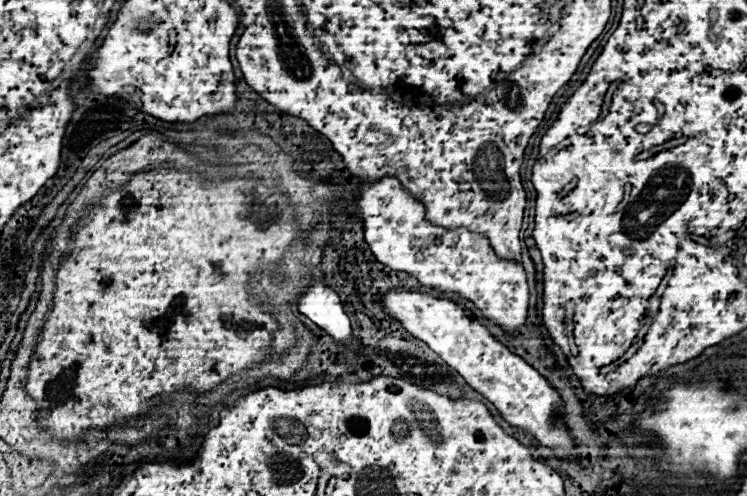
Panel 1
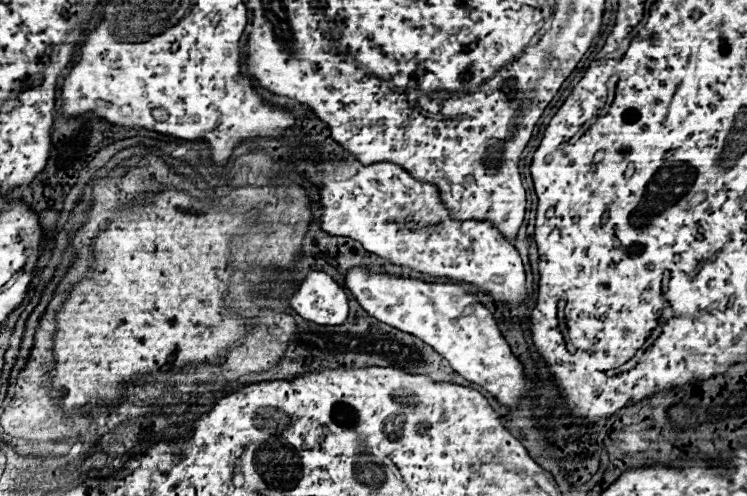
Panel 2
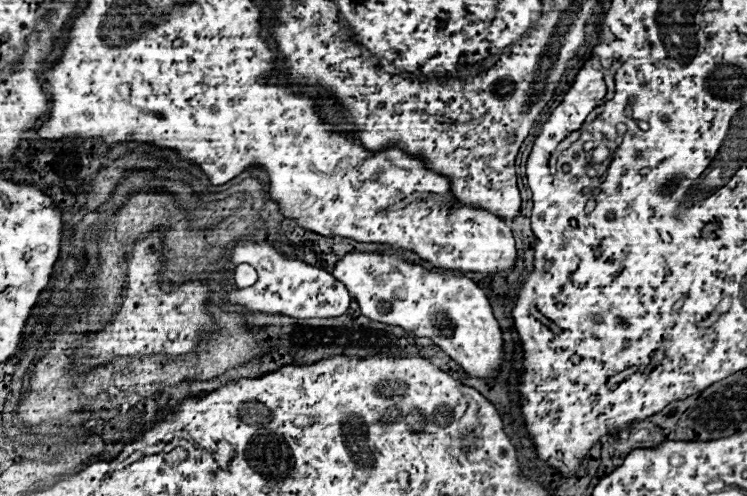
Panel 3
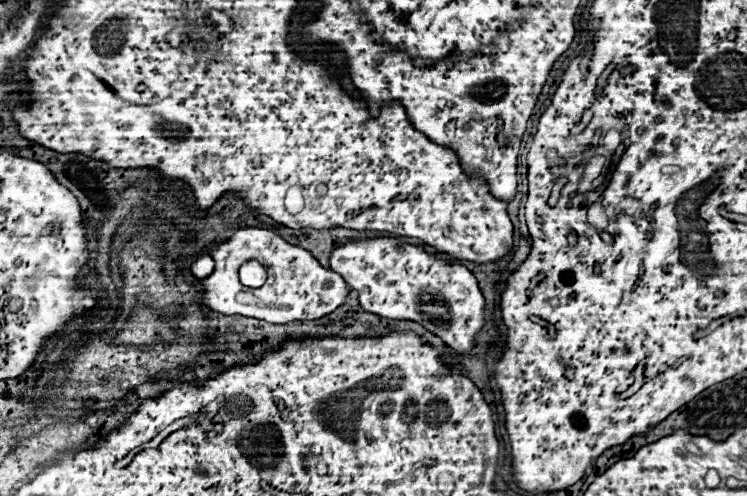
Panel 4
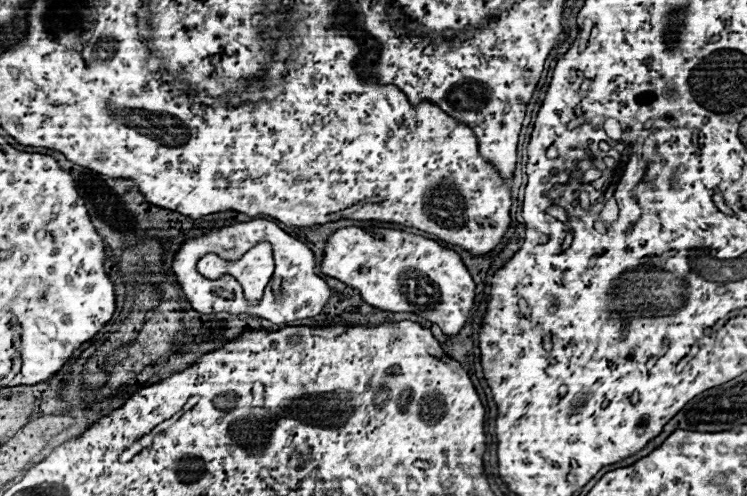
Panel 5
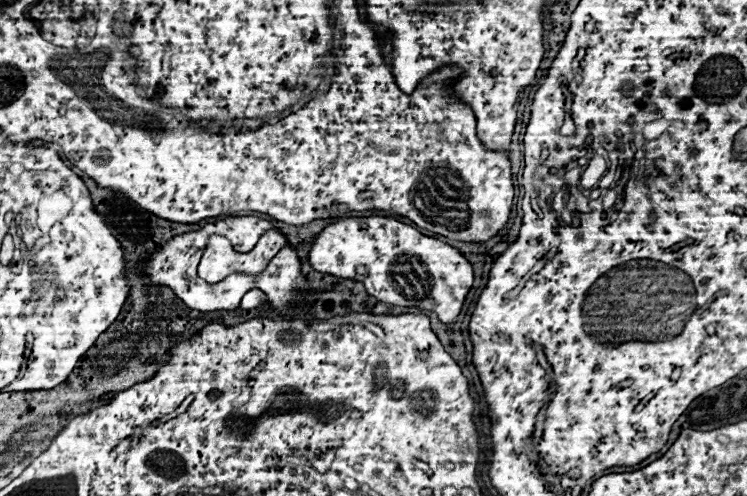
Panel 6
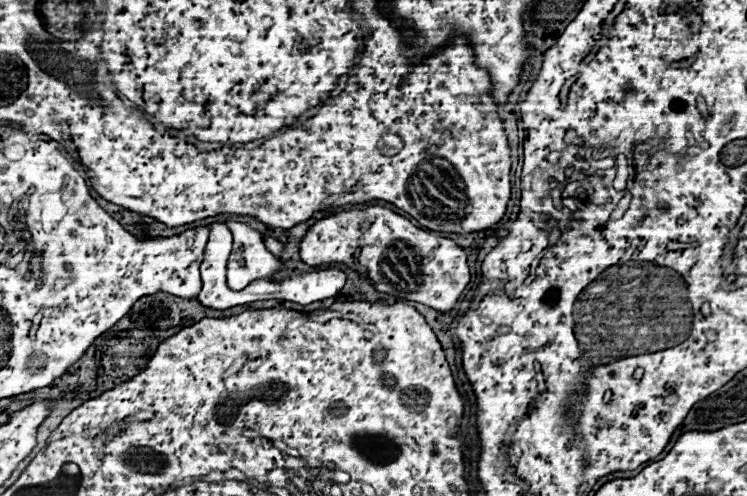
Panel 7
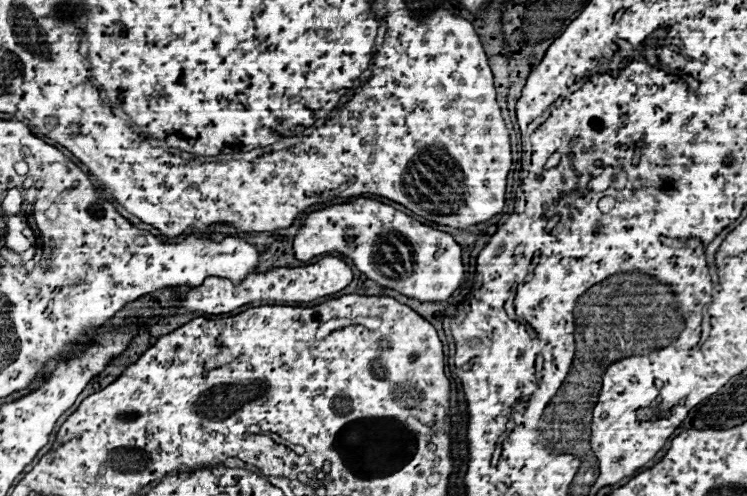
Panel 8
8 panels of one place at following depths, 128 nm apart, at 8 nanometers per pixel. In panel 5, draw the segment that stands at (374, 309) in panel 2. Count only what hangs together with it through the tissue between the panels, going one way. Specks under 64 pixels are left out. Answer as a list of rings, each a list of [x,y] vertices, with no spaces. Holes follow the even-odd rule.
[[[358,226],[342,228],[328,236],[320,270],[360,290],[362,300],[370,306],[392,312],[416,312],[440,324],[448,336],[456,336],[462,330],[474,304],[476,286],[462,258],[436,240],[404,230],[376,228],[368,232]]]

